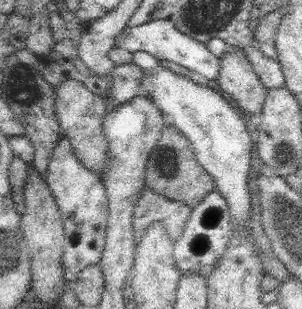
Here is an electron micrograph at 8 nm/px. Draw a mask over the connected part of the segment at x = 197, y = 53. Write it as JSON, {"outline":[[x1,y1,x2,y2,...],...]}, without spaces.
{"outline":[[168,18,154,20,154,22,148,22,146,26,136,26,136,28,124,26,124,30,114,38,114,48,124,48,130,54,146,52,156,62,172,62,172,64,184,66,192,76,208,78,208,82,214,82,218,78,218,70,220,70,220,58,210,54,204,42,198,42,198,40,182,34,180,30,176,30,172,20,168,20]]}

